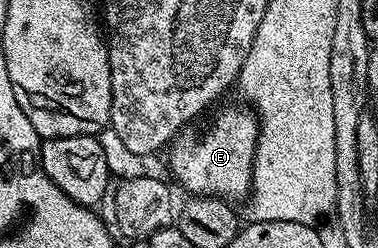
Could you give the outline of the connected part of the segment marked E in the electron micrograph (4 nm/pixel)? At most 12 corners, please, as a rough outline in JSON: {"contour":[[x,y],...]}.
{"contour":[[223,108],[181,137],[168,174],[185,193],[229,201],[250,190],[259,124]]}

